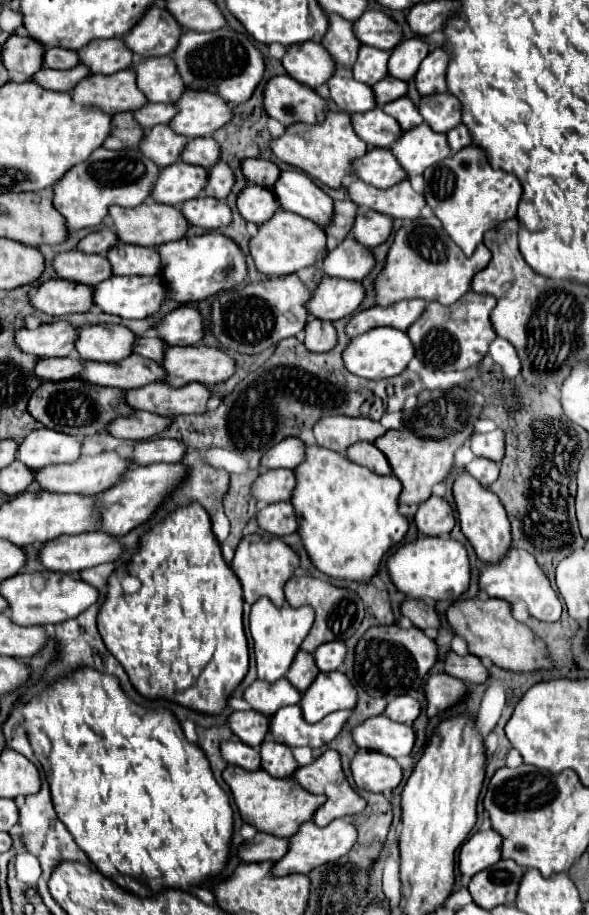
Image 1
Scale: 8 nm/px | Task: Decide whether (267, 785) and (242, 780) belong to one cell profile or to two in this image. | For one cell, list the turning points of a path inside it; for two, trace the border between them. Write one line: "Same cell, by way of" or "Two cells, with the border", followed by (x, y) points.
Same cell, by way of (255, 779)

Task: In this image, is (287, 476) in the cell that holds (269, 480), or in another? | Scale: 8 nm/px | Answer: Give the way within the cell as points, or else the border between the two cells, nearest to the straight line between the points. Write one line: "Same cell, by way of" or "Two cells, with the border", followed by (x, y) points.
Same cell, by way of (279, 481)

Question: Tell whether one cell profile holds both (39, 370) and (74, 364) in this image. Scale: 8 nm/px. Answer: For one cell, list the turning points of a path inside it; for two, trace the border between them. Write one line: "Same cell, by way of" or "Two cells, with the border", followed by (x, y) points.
Same cell, by way of (57, 366)

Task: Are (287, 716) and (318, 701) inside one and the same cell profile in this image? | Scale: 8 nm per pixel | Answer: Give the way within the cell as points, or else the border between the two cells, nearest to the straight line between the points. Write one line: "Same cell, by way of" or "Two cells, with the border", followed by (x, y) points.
Two cells, with the border (299, 704), (302, 715), (308, 723), (317, 723), (326, 715), (336, 711), (351, 710)

